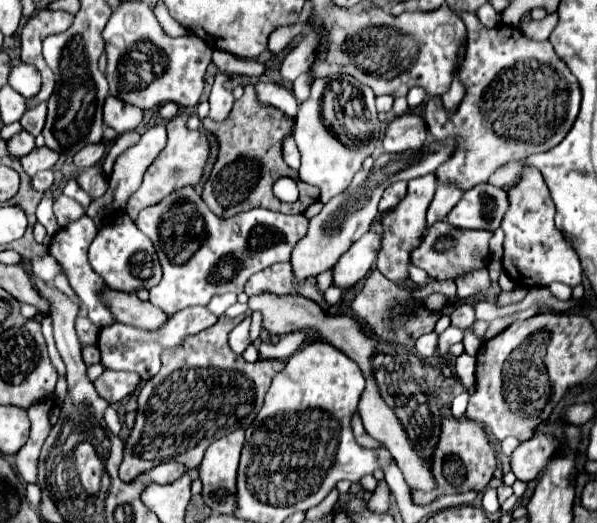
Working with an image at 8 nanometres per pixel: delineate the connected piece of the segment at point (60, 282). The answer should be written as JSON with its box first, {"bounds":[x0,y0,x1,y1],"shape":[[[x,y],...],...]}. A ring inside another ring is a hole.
{"bounds":[55,276,79,304],"shape":[[[57,276],[57,278],[55,278],[55,288],[59,288],[59,290],[61,290],[65,296],[69,296],[75,304],[79,304],[79,298],[77,298],[75,290],[69,286],[69,282],[67,282],[65,276]]]}

